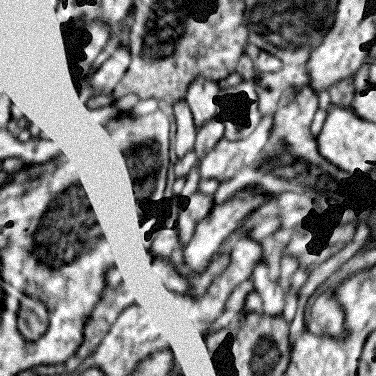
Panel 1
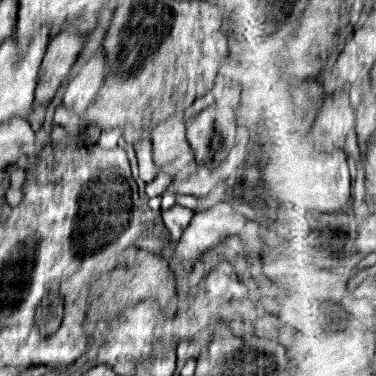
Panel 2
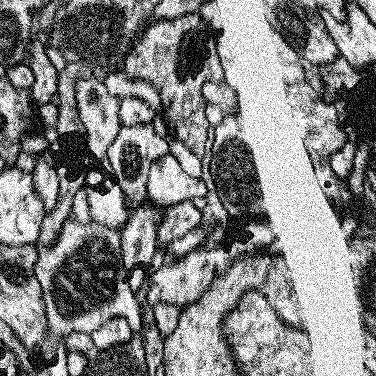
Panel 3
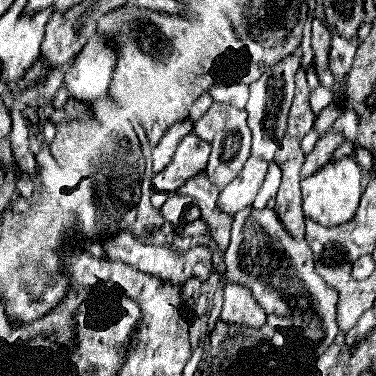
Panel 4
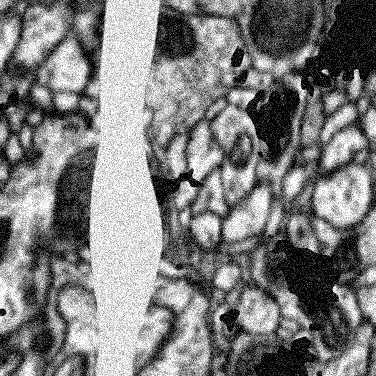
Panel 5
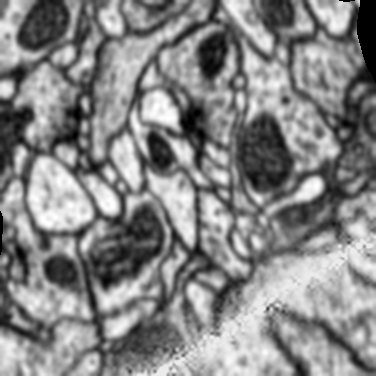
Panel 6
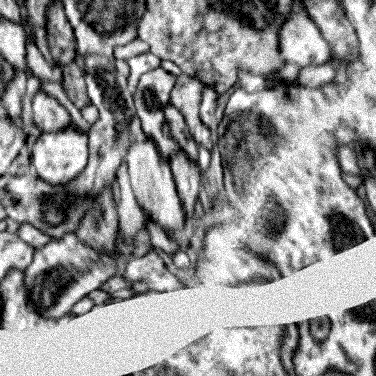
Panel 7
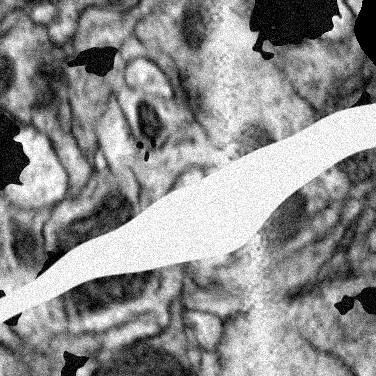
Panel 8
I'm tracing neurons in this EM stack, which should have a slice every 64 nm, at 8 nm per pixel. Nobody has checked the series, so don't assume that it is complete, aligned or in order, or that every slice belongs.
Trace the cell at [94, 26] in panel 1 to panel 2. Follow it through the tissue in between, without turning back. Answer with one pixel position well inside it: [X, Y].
[61, 56]

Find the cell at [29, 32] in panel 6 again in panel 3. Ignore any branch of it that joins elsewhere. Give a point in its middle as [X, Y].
[3, 18]

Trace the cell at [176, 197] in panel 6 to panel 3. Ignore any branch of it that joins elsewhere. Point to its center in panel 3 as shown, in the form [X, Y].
[167, 186]

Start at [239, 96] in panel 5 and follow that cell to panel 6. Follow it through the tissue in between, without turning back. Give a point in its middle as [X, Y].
[155, 106]

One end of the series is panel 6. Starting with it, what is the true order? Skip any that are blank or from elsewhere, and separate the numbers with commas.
6, 8, 3, 4, 5, 7, 2, 1

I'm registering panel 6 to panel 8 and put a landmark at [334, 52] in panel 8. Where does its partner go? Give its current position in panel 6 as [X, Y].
[342, 50]

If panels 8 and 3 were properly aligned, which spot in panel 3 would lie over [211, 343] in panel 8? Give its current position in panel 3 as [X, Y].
[167, 345]

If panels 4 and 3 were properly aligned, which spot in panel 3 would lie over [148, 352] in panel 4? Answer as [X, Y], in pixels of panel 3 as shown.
[201, 366]

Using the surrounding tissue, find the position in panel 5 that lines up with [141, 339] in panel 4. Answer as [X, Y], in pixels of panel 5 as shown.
[159, 338]

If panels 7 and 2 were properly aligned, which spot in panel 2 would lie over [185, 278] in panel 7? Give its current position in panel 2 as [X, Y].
[187, 309]

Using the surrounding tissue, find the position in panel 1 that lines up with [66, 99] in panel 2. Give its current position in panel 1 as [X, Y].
[99, 75]

